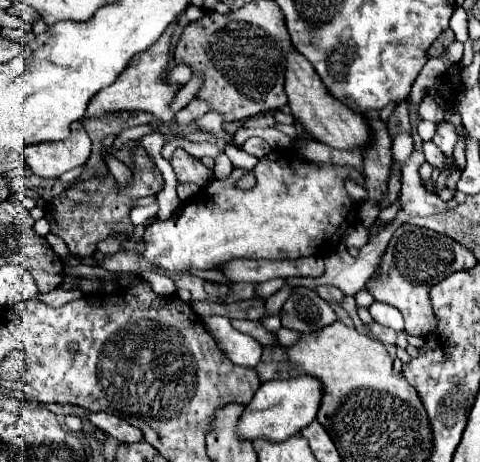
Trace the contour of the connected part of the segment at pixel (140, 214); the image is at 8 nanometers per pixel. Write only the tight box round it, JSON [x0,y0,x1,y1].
[130,203,159,225]

